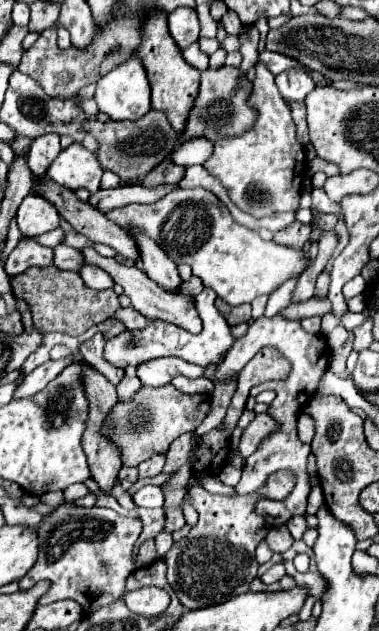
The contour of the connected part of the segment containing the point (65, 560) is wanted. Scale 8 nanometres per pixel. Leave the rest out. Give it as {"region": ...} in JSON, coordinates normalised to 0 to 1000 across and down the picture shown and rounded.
{"region":[[[164,797],[106,826],[95,842],[100,842],[100,867],[106,867],[100,886],[95,886],[90,899],[53,918],[53,933],[79,933],[106,918],[137,921],[142,933],[132,933],[106,949],[106,959],[142,956],[158,949],[195,949],[216,959],[222,971],[243,971],[327,943],[327,921],[354,905],[354,892],[359,892],[354,864],[375,845],[369,823],[317,819],[306,810],[296,810],[285,803],[201,803],[201,800]]]}

